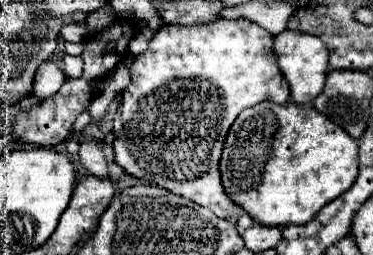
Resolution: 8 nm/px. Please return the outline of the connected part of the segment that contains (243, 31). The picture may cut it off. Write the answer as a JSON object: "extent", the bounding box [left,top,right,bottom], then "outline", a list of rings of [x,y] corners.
{"extent":[113,19,289,223],"outline":[[[217,19],[199,27],[165,25],[157,29],[149,47],[131,65],[131,83],[121,93],[121,107],[113,123],[115,163],[131,177],[167,189],[211,209],[217,217],[229,219],[229,223],[237,223],[241,207],[221,187],[219,159],[225,135],[237,115],[261,101],[289,101],[289,85],[281,71],[277,71],[277,63],[273,63],[273,35],[269,31],[249,19]]]}

